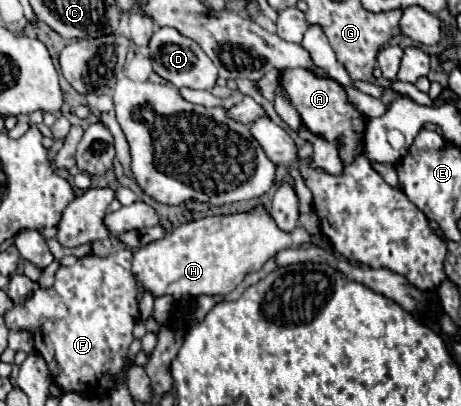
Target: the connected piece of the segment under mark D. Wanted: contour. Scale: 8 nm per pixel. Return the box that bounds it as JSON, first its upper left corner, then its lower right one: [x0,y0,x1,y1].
[149,27,217,89]

